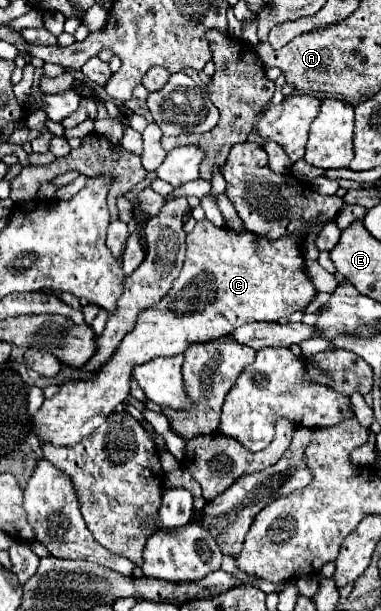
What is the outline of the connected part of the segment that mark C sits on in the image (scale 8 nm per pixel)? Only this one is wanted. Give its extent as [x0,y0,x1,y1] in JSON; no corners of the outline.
[34,218,316,446]

